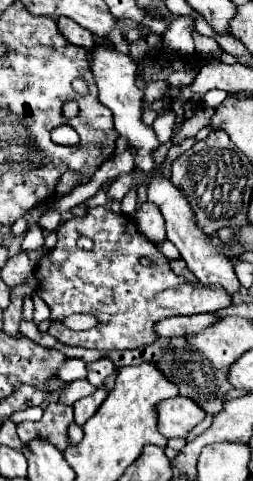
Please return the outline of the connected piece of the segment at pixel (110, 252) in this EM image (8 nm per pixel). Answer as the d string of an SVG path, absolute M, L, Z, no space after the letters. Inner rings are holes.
M107 207L89 209L85 217L69 217L57 229L57 247L49 251L41 263L37 265L35 277L39 279L41 299L51 309L51 327L49 335L53 335L59 343L69 347L85 347L85 349L99 349L99 351L113 351L113 349L137 349L143 345L151 345L157 335L153 325L159 319L171 315L193 315L193 313L213 313L217 309L231 305L231 295L223 287L205 287L201 283L189 283L183 277L177 277L169 261L159 253L159 249L137 233L135 221L123 213L115 215ZM85 235L93 239L93 249L83 251L77 247L77 239ZM139 257L147 257L151 265L141 265ZM71 313L89 313L97 317L97 325L87 331L71 331L59 319Z

